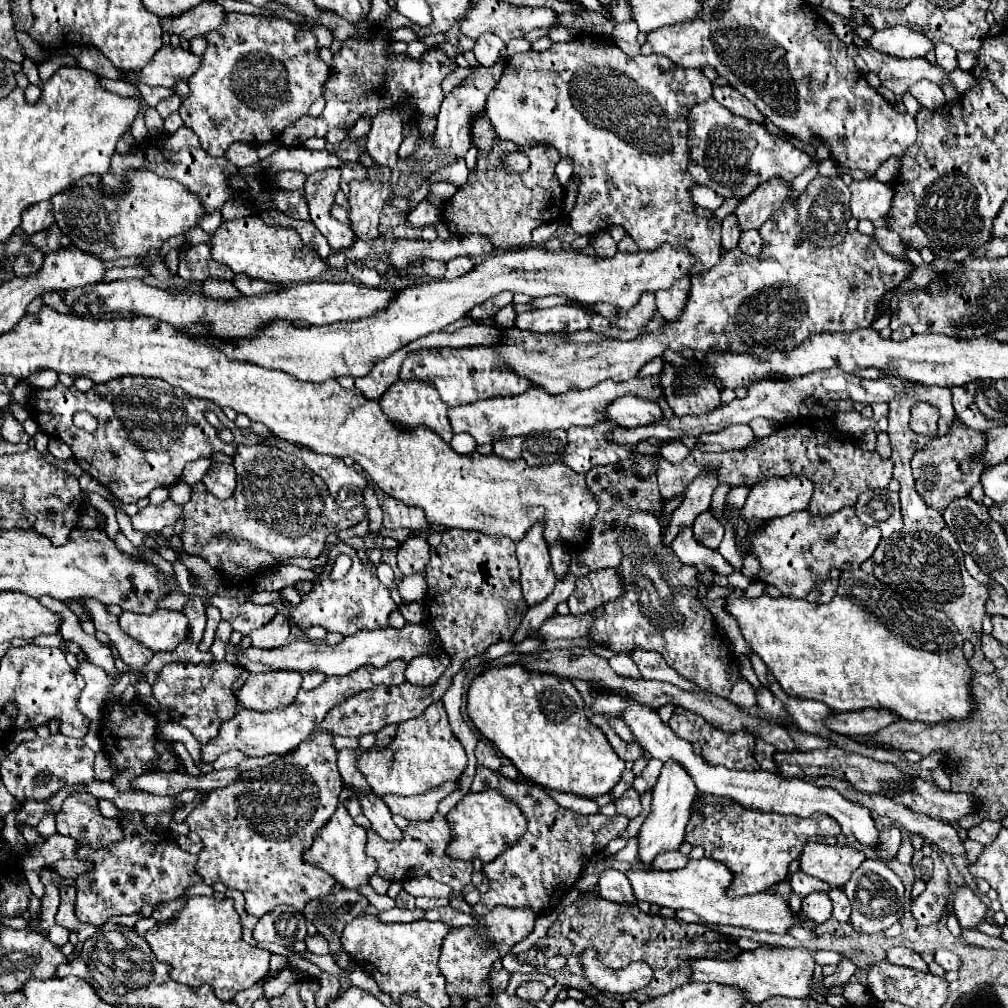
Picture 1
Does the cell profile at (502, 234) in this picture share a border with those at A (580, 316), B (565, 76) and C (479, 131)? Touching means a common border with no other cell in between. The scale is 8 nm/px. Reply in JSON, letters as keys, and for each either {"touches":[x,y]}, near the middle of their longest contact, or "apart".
{"A":"apart","B":{"touches":[551,147]},"C":{"touches":[491,148]}}

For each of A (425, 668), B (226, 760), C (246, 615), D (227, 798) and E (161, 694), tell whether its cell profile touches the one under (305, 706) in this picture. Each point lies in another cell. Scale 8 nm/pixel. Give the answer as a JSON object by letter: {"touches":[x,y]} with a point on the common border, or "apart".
{"A":{"touches":[404,673]},"B":{"touches":[230,750]},"C":"apart","D":{"touches":[294,749]},"E":{"touches":[220,726]}}

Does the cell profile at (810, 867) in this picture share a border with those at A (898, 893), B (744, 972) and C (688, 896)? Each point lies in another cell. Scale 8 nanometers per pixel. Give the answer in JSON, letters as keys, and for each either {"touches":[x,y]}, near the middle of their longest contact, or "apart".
{"A":{"touches":[854,871]},"B":"apart","C":"apart"}

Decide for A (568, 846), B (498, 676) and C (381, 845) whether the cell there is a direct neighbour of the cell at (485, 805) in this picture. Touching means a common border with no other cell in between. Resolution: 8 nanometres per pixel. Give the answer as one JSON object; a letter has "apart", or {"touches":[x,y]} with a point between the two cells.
{"A":{"touches":[512,804]},"B":"apart","C":{"touches":[450,841]}}

